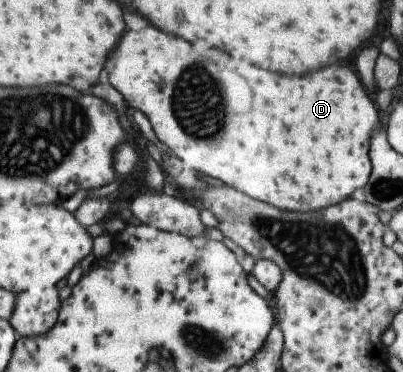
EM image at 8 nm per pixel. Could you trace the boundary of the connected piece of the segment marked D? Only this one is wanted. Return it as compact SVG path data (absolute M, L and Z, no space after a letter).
M146 26L140 32L126 32L124 38L120 38L116 50L108 56L108 62L104 64L104 72L110 78L108 80L110 86L122 95L124 102L126 102L125 105L136 109L136 111L139 110L146 116L154 136L168 148L169 153L180 158L183 166L190 166L192 170L196 170L196 173L200 172L208 178L220 180L222 184L234 188L237 192L242 192L253 200L264 202L279 210L310 213L334 206L334 204L350 198L354 191L364 188L368 182L368 176L372 172L372 164L368 160L368 146L374 124L378 120L379 110L374 108L370 98L364 94L356 74L348 66L332 64L322 70L312 70L310 74L302 74L298 78L296 76L280 76L280 74L272 74L268 70L258 70L252 64L246 64L246 62L232 58L232 56L228 56L220 50L214 50L214 48L206 50L206 52L204 50L194 52L194 48L188 42L184 42L182 38L164 34L164 32L156 30L154 26Z

